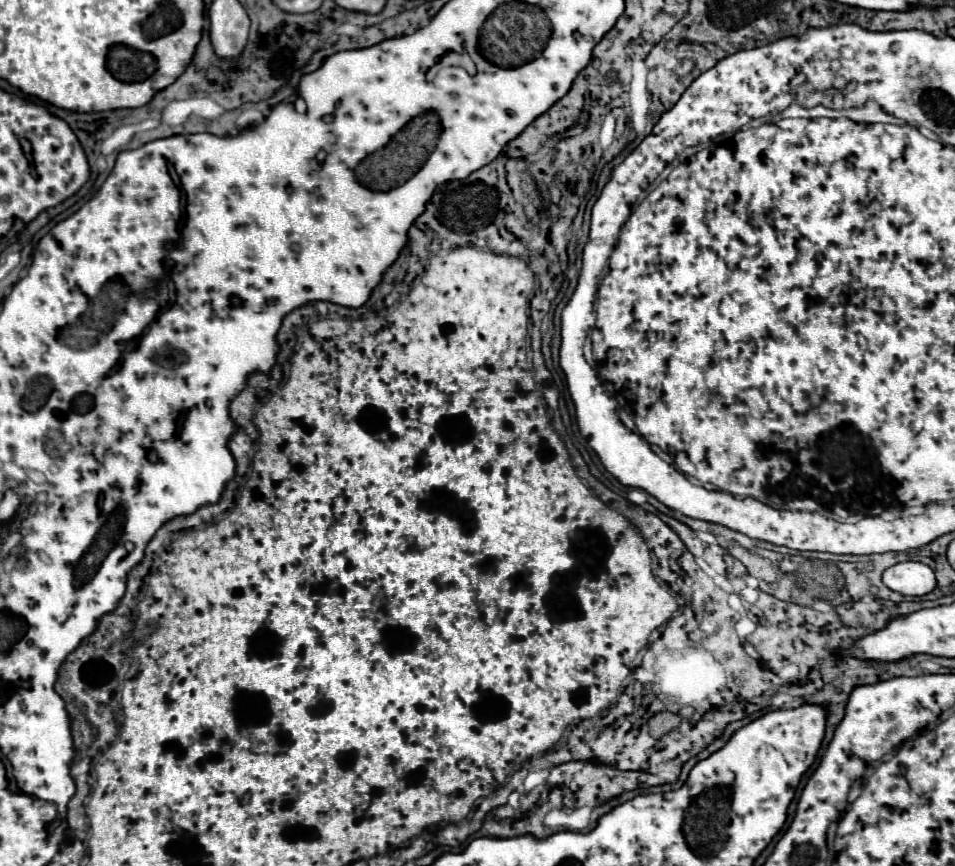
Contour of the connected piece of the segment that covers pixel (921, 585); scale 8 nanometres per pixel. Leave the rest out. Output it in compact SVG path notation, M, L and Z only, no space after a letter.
M899 562L883 572L883 584L903 596L923 596L935 588L935 574L921 562Z

